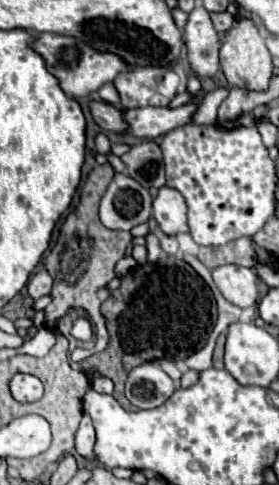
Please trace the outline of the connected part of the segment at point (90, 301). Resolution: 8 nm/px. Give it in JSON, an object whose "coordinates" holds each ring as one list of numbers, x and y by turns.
{"coordinates":[[108,162,98,164,88,174,80,192,80,204,66,216,64,224,60,226,60,234,54,248,44,258,44,266,54,278,52,302,46,306,46,326,56,328,58,320,66,314,68,308,84,308,90,314,90,320,96,330,96,346,94,346,96,352,102,352,108,346,108,330,106,330,106,320,100,314,98,290,116,276,114,266,124,256,124,250,132,240,130,232,108,230,98,218,100,198,104,196,104,190,108,188,112,178,114,178,114,168]]}

